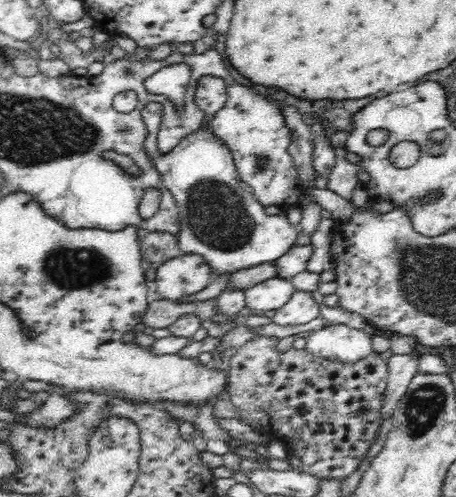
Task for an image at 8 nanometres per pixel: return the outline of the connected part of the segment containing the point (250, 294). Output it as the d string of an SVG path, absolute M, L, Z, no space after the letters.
M272 278L251 286L247 290L247 307L255 312L276 310L287 304L295 292L291 279Z

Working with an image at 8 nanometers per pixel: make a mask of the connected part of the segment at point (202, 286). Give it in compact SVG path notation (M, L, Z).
M184 253L171 258L157 270L157 292L161 298L186 299L209 288L215 268L198 253Z

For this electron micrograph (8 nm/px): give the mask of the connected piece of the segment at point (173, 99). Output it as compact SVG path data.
M186 62L166 65L146 79L146 87L163 94L172 104L173 111L182 114L188 108L191 72L192 67Z

